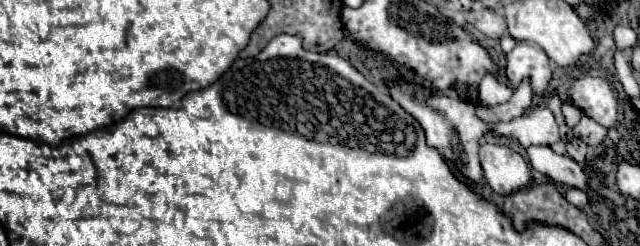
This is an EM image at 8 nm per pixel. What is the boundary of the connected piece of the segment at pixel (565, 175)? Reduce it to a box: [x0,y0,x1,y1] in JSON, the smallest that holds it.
[527,145,591,191]

